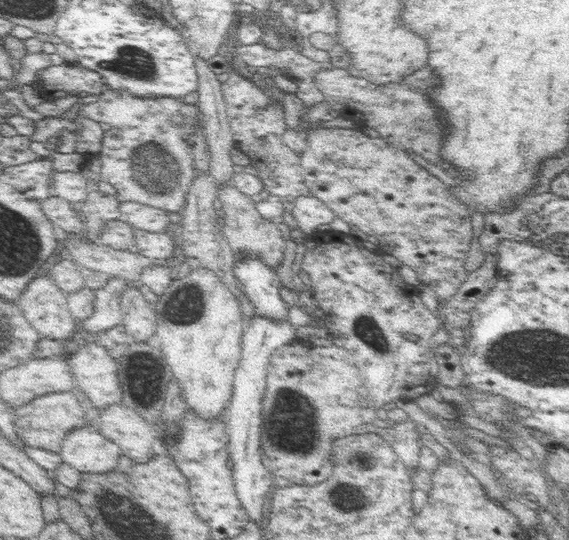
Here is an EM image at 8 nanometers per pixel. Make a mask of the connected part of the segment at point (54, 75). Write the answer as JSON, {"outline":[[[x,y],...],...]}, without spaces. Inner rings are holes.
{"outline":[[[75,64],[52,65],[39,70],[33,89],[43,98],[45,107],[62,97],[77,96],[79,93],[101,93],[103,81],[100,73]]]}

